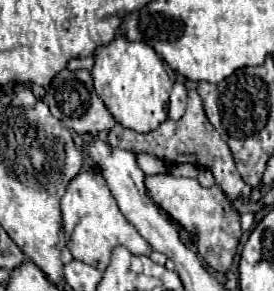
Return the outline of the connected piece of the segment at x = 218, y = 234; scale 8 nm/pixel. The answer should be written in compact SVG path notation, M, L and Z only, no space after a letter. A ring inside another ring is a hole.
M167 172L155 174L155 176L145 176L145 188L159 208L163 208L187 232L197 236L199 256L213 270L227 272L229 266L233 264L233 256L235 256L237 246L239 246L241 226L239 226L239 212L233 210L231 202L223 194L223 190L217 184L211 188L203 188L193 178L171 176Z

